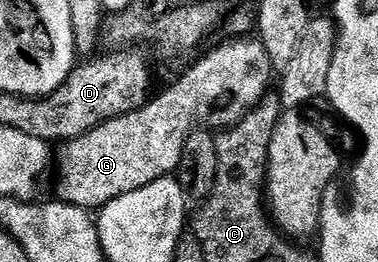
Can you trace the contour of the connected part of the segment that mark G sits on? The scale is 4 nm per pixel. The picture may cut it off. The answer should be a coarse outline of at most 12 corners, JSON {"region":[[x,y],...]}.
{"region":[[257,38],[193,64],[56,153],[62,204],[176,173],[197,116],[241,123],[275,73]]}

